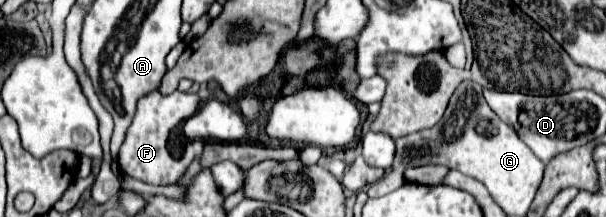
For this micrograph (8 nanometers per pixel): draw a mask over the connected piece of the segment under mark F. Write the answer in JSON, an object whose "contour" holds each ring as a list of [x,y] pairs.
{"contour":[[[151,92],[149,96],[143,96],[137,102],[137,114],[133,118],[133,124],[127,130],[125,142],[119,150],[119,166],[133,178],[139,178],[147,184],[155,186],[165,186],[177,182],[191,160],[201,156],[203,142],[189,142],[183,148],[181,156],[171,156],[169,152],[169,134],[173,128],[181,126],[189,116],[193,116],[199,108],[199,98],[197,94],[183,94],[183,92],[173,92],[171,96],[161,96],[159,92]]]}

